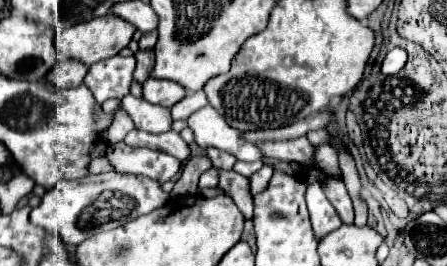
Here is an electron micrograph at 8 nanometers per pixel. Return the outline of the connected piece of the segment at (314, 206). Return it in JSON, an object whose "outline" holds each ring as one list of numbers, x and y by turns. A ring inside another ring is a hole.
{"outline":[[317,169,307,171,307,181,309,183,307,183,307,191,305,191,313,233,315,233,317,239,325,237,327,233,331,233,333,229,337,229,341,225,341,219,339,219,337,211,327,201,325,193,321,189,321,177,319,175,323,175,323,173,317,171]]}

